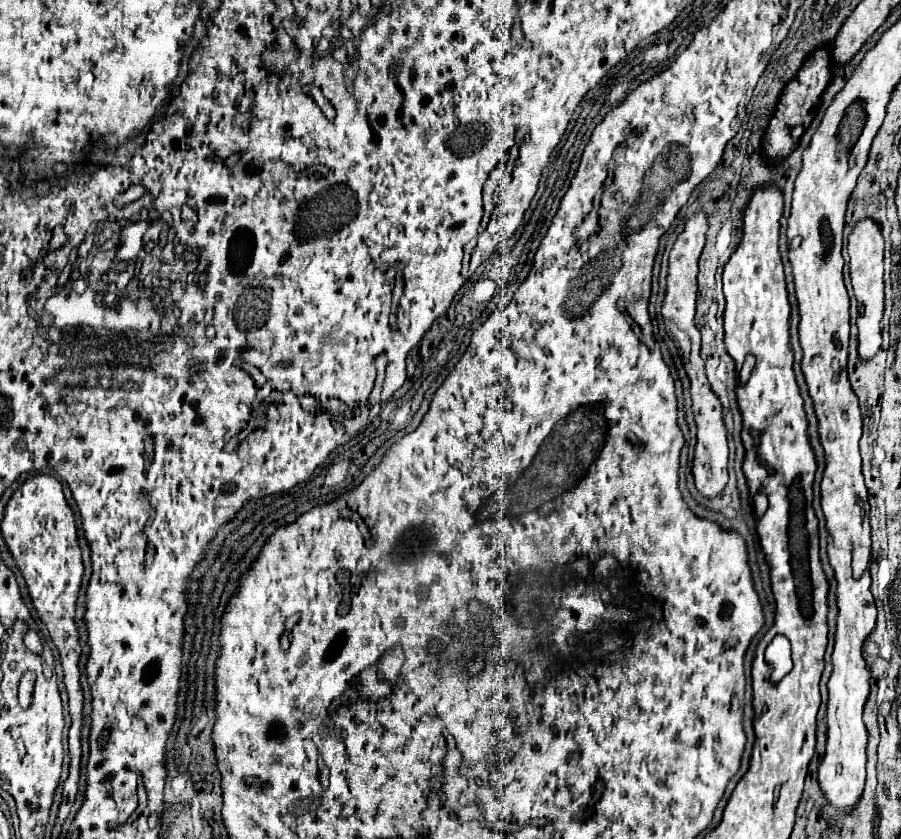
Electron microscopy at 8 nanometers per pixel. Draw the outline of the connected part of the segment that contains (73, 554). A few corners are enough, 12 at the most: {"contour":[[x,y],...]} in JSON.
{"contour":[[51,474],[9,500],[1,532],[61,654],[77,794],[83,578],[75,514]]}

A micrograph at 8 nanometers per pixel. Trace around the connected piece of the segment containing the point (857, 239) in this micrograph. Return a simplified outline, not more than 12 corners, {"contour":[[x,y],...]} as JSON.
{"contour":[[873,220],[849,236],[859,356],[881,348],[883,236]]}

